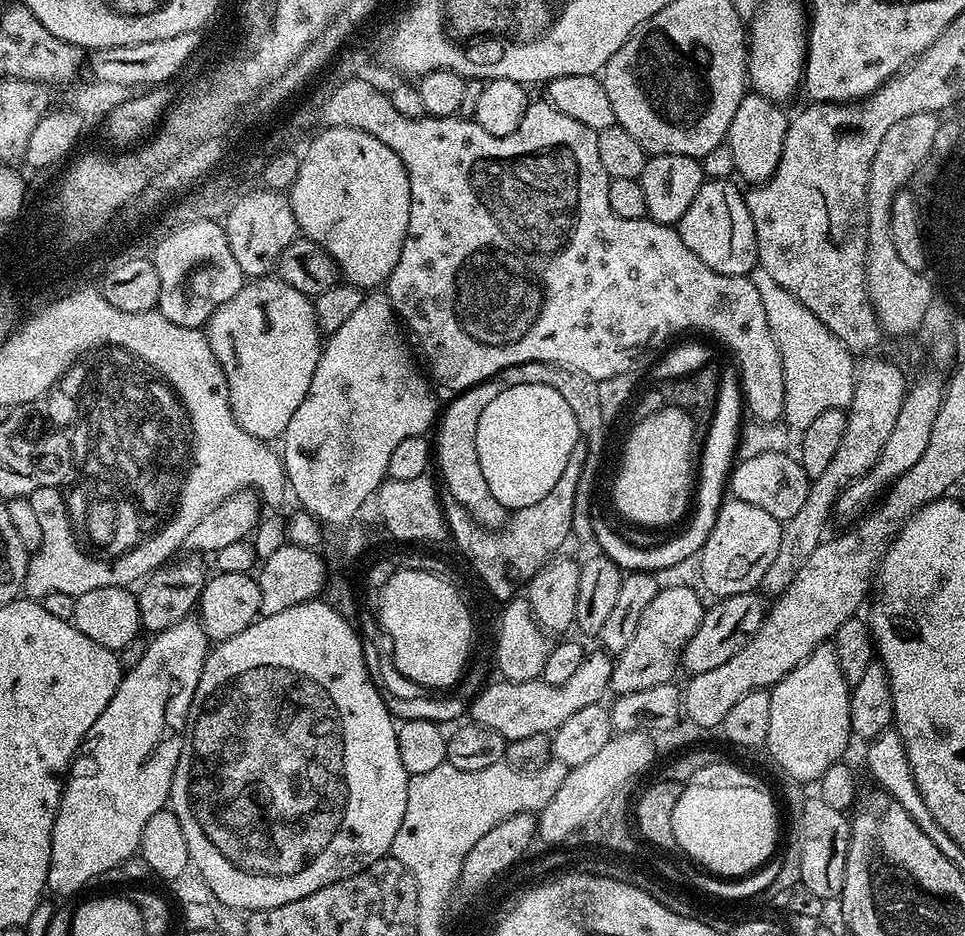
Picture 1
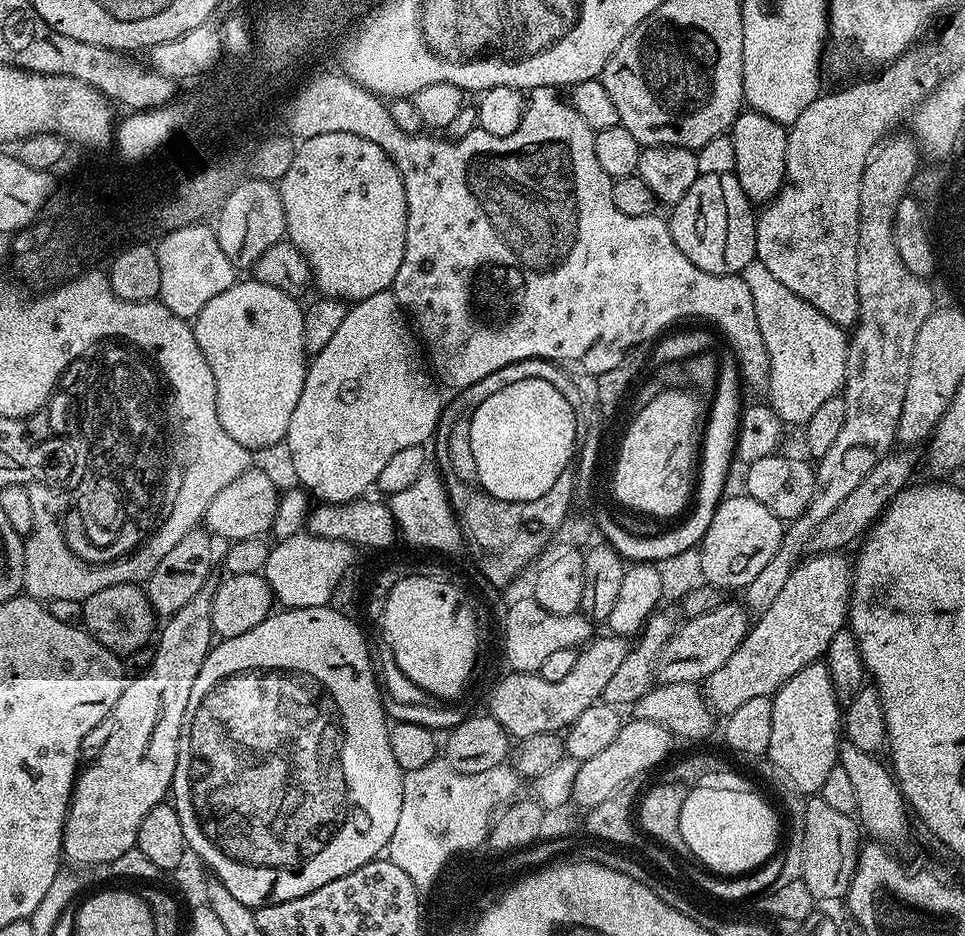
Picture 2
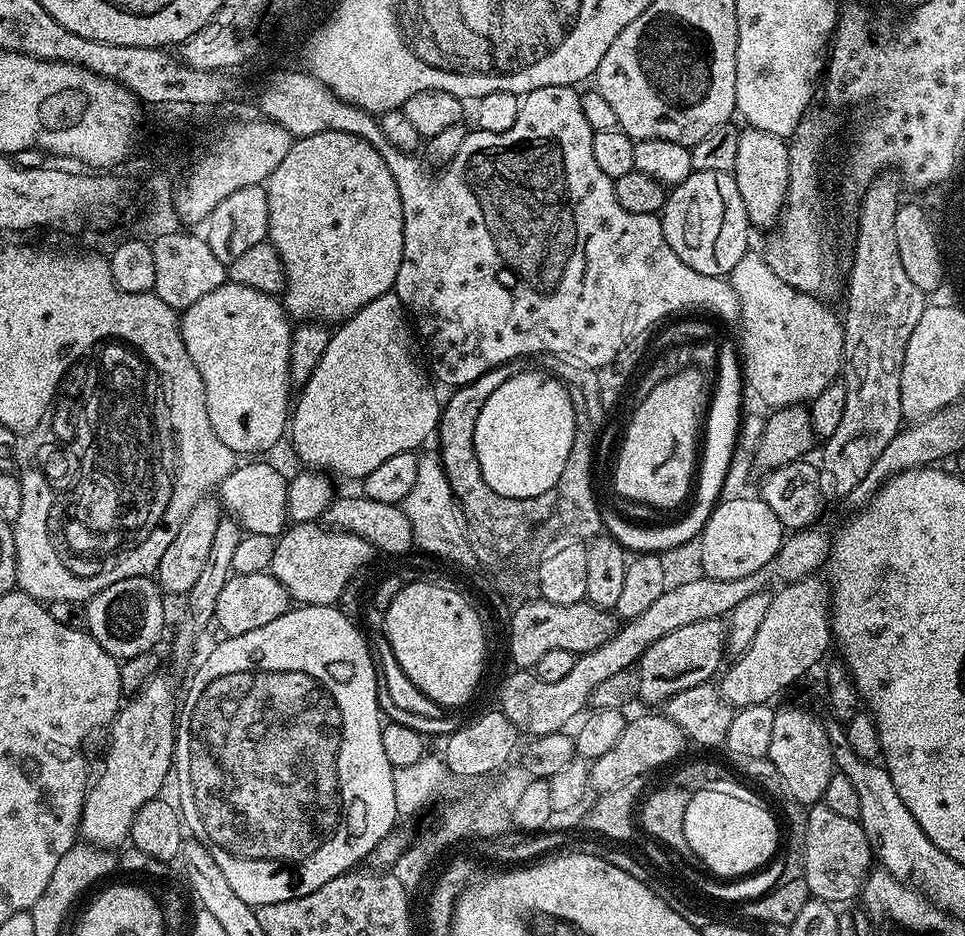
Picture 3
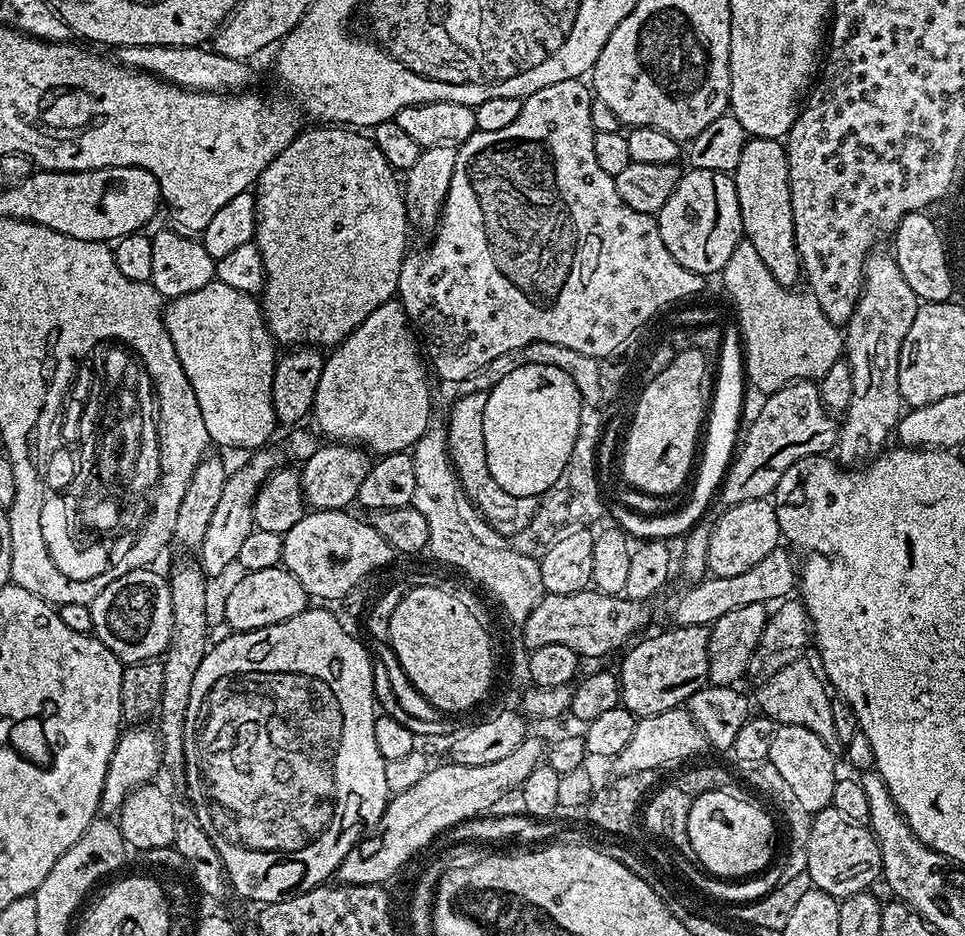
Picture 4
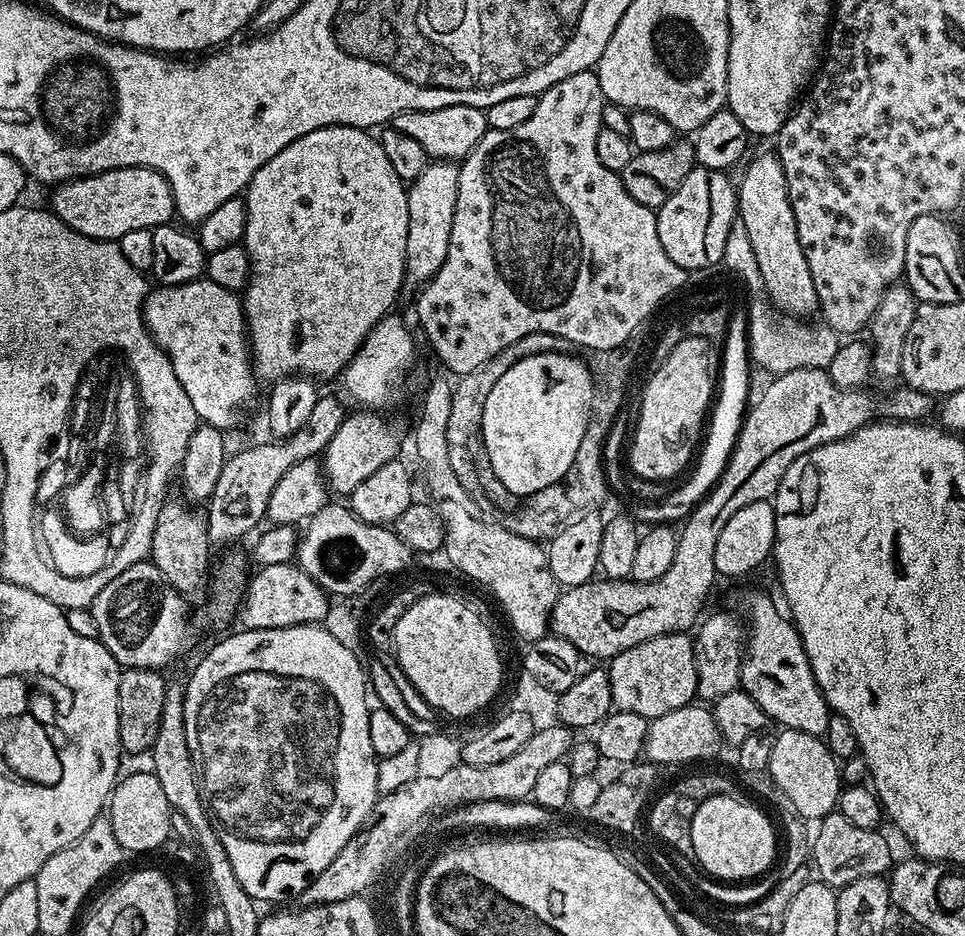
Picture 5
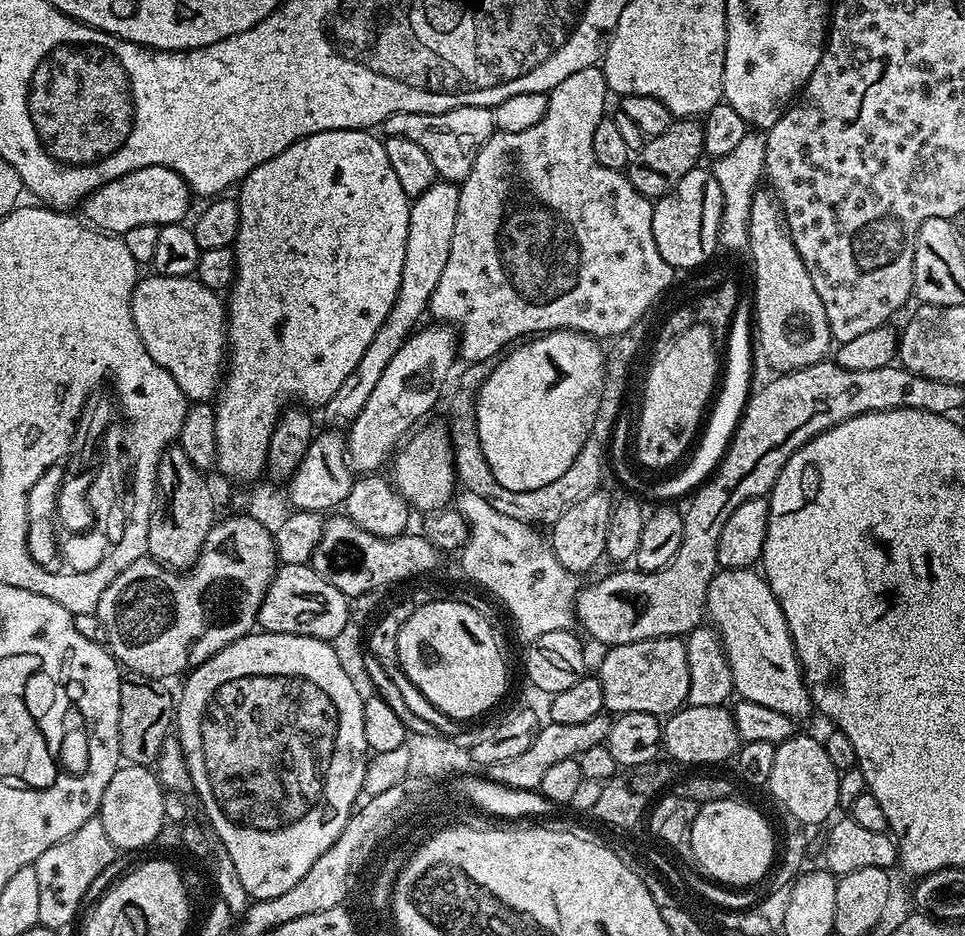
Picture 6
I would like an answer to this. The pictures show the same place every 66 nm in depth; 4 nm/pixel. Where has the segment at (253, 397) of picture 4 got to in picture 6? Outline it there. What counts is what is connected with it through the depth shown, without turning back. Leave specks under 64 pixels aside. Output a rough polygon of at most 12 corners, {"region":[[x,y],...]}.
{"region":[[147,275],[134,326],[189,401],[222,383],[228,313],[192,276]]}

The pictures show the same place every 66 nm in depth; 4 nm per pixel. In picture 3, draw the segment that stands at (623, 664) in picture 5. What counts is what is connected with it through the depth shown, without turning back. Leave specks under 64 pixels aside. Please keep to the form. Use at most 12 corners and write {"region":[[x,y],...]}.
{"region":[[699,620],[640,655],[638,696],[652,704],[709,683],[726,628]]}

